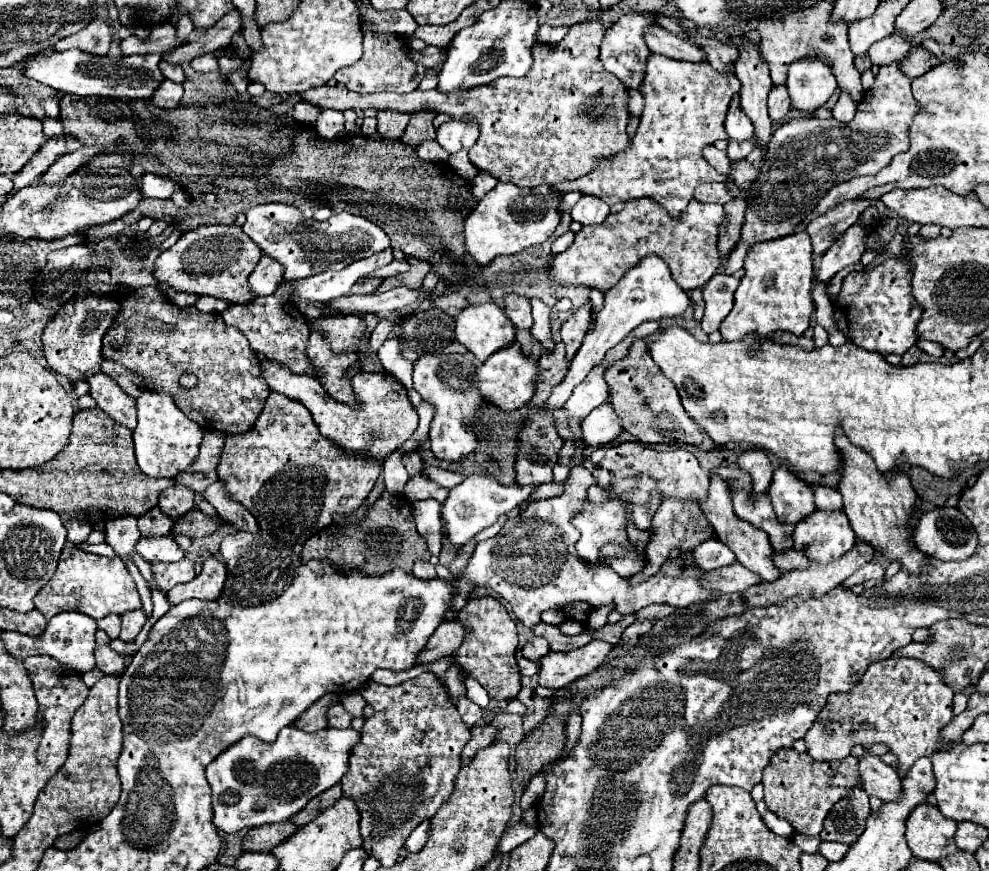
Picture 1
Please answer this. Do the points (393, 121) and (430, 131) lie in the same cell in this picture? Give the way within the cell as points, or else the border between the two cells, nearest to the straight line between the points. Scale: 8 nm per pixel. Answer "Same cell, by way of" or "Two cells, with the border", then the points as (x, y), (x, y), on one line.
Two cells, with the border (400, 139), (402, 137), (402, 134), (404, 133), (404, 130), (406, 129), (406, 126), (408, 125), (408, 122), (410, 121), (411, 115)

